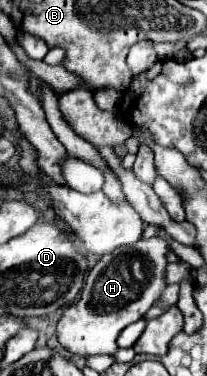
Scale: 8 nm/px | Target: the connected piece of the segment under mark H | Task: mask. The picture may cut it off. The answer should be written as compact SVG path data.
M162 237L140 239L132 245L122 245L112 253L102 255L86 277L80 301L70 305L58 321L58 341L70 351L84 357L98 353L114 355L118 351L116 339L124 327L136 323L146 311L160 301L166 289L166 267L170 243Z

